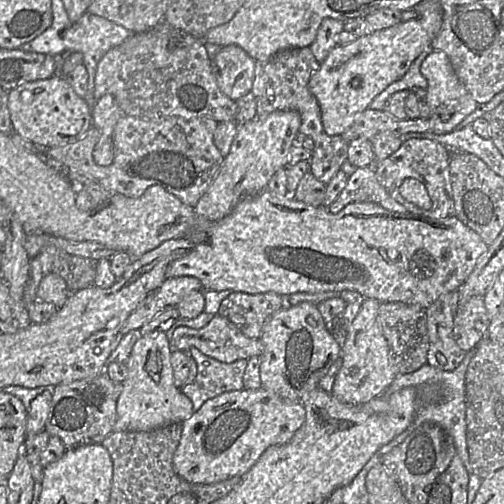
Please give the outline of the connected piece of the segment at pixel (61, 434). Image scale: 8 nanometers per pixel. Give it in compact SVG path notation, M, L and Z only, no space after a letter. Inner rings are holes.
M105 370L94 378L76 380L51 388L52 399L45 430L61 440L67 449L89 444L101 444L113 432L117 418L117 400L122 383L114 382Z

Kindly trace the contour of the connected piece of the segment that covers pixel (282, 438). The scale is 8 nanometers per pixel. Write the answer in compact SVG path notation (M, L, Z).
M262 387L233 390L206 401L194 414L182 422L182 434L173 456L175 472L194 484L213 484L247 473L271 446L288 442L306 419L302 402L283 398Z

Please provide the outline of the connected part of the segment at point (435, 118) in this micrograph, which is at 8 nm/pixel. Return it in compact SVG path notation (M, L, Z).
M441 50L430 53L422 62L420 71L427 80L424 100L430 107L430 116L427 118L430 131L435 134L448 134L471 114L479 104L457 77L447 54Z

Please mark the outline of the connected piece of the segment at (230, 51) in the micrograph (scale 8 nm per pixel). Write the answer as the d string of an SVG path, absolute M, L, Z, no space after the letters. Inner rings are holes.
M236 45L224 46L210 52L213 55L210 59L212 72L222 93L234 101L249 93L253 86L256 61Z

